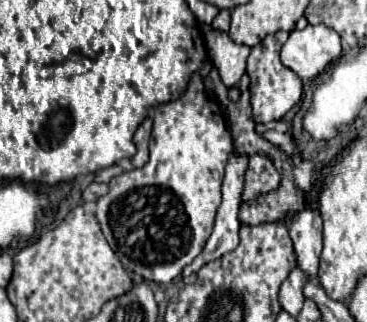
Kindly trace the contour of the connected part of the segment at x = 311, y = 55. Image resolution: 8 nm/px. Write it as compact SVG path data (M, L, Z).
M308 24L304 30L290 32L280 56L282 64L296 72L300 80L312 80L338 58L338 52L342 52L340 36L332 28Z

